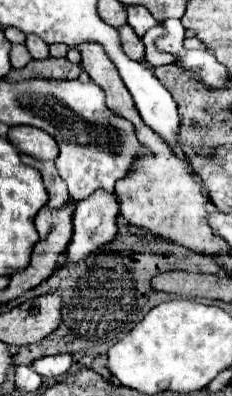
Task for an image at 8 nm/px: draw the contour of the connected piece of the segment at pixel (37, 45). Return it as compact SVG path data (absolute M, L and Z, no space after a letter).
M28 34L26 36L26 48L28 48L28 52L32 54L32 58L48 58L50 54L48 54L48 44L46 42L42 42L38 36L34 36L34 34Z

